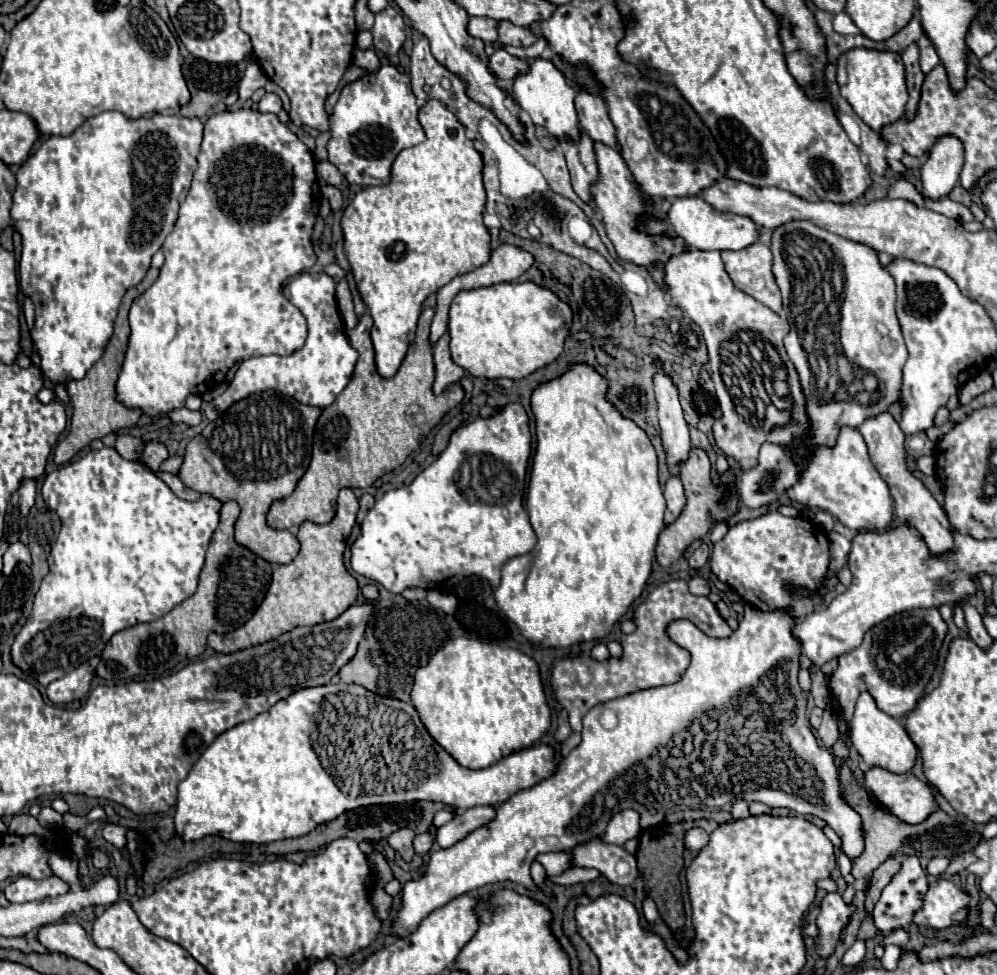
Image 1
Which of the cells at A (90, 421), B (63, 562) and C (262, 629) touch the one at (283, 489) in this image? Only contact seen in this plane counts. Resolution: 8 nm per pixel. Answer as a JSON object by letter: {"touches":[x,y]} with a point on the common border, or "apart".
{"A":"apart","B":{"touches":[213,496]},"C":{"touches":[296,554]}}

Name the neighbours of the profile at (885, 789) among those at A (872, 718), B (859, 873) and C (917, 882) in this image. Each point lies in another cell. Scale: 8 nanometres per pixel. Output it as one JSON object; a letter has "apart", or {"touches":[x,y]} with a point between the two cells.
{"A":{"touches":[890,770]},"B":{"touches":[892,812]},"C":"apart"}

